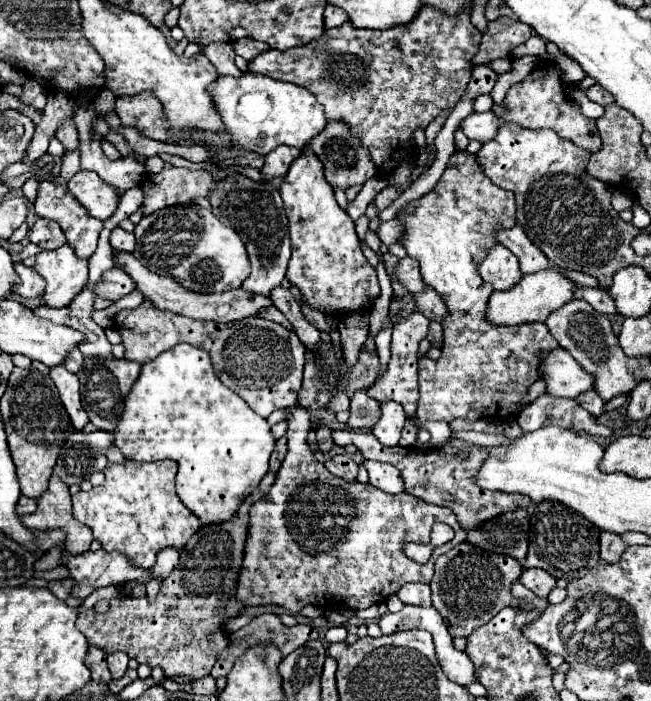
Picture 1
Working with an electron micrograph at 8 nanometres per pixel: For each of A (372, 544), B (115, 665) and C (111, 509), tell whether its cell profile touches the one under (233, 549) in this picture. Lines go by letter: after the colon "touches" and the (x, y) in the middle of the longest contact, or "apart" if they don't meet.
A: touches (245, 542)
B: touches (118, 651)
C: touches (190, 537)

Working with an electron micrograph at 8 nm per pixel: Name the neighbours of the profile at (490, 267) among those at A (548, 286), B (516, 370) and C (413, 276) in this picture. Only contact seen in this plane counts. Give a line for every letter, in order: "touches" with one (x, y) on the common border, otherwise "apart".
A: touches (511, 286)
B: touches (479, 272)
C: apart

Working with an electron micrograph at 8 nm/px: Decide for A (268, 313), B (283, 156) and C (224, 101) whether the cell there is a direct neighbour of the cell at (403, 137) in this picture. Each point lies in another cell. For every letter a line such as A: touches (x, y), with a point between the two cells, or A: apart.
A: apart
B: apart
C: touches (297, 85)

